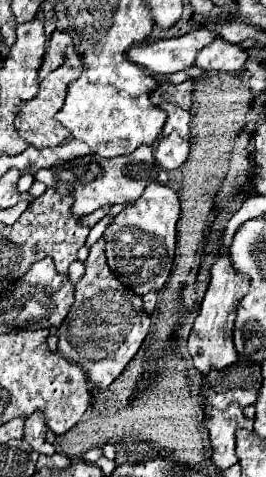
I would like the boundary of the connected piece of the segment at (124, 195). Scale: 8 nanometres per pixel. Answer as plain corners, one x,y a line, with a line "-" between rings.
141,145
131,155
123,155
123,157
115,157
115,159
105,159
105,157
97,157
97,155
77,157
75,161
65,161
63,165
57,165
51,169
41,169
35,175
35,179
45,183
47,187
55,189
57,193
73,195
75,211
71,211
71,213
89,215
95,209
105,207
105,205
135,201
151,181
157,181
157,161
153,157
153,147

